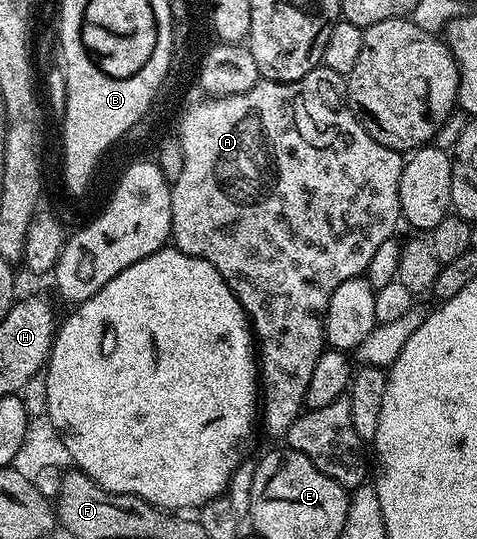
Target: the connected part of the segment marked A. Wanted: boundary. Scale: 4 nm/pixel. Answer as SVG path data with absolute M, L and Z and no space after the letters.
M319 67L308 71L308 75L304 75L304 79L296 79L295 81L267 81L259 80L257 85L253 85L248 91L243 93L233 93L229 101L221 101L219 98L204 100L198 108L193 109L186 118L186 124L180 127L180 140L182 142L182 150L184 151L184 171L180 171L180 179L176 179L172 183L170 198L172 199L172 241L177 248L182 249L188 255L204 259L208 263L212 263L212 267L216 267L216 271L220 271L220 275L228 283L228 287L232 287L232 291L236 295L236 299L244 307L247 317L250 318L252 332L256 338L257 344L260 346L260 425L266 428L266 433L270 437L285 438L286 432L292 427L292 423L304 412L306 403L306 392L308 391L308 383L312 379L312 370L316 367L316 359L320 359L324 342L326 340L326 308L332 299L332 291L336 291L336 287L340 287L340 283L344 283L353 277L361 277L365 274L368 263L372 263L372 255L376 255L376 250L380 248L380 243L391 240L395 236L394 228L400 225L402 216L402 208L400 207L400 175L402 174L403 154L396 149L389 149L380 143L376 143L376 139L372 139L372 135L368 135L368 131L356 119L356 115L350 109L350 102L346 99L346 83L343 74L332 71L325 67Z

